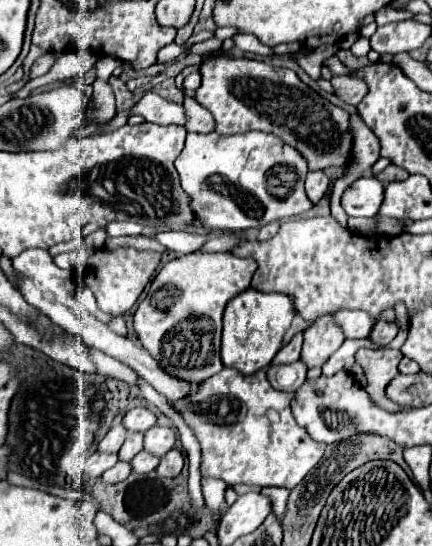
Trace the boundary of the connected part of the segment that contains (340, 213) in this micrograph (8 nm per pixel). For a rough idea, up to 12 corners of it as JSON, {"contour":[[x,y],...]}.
{"contour":[[350,115],[350,165],[336,181],[330,209],[346,225],[340,199],[378,159],[378,137]]}

